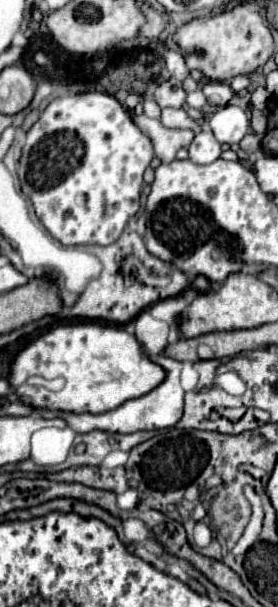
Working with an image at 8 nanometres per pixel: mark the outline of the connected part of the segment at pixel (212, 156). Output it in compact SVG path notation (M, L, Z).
M210 130L196 134L196 138L194 138L194 142L190 144L188 150L190 150L190 160L196 162L196 164L212 164L222 154L222 146Z

